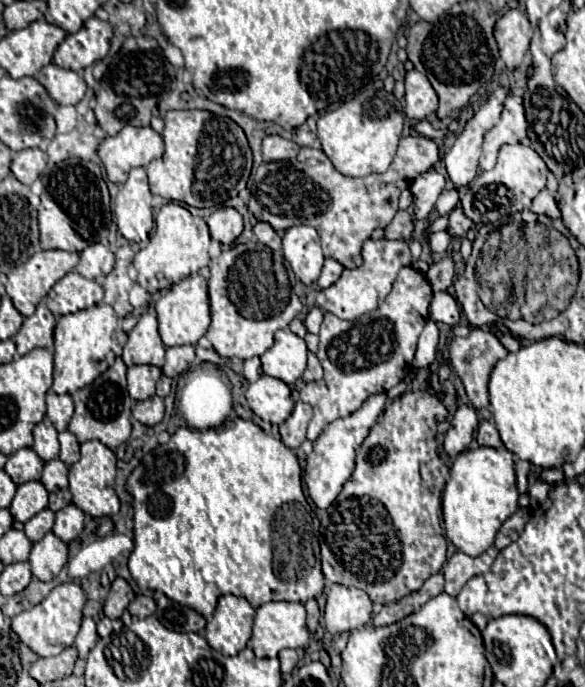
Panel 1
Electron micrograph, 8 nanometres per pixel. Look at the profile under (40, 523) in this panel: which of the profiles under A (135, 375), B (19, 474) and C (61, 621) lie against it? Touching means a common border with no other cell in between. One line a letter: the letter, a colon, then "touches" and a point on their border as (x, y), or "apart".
A: apart
B: apart
C: apart

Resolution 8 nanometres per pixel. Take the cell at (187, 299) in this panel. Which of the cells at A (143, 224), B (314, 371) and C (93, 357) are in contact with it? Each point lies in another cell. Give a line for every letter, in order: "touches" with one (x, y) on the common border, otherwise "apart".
A: apart
B: apart
C: apart

